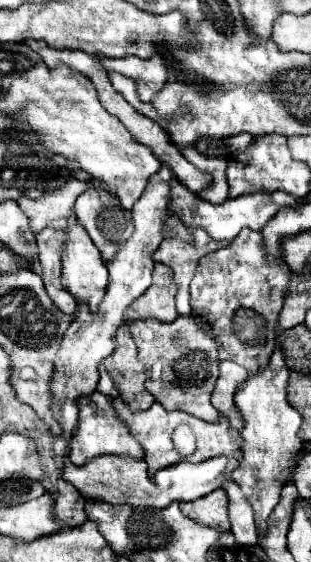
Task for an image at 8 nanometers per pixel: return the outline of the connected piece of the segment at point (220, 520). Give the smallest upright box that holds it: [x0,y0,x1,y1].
[180,490,230,530]

